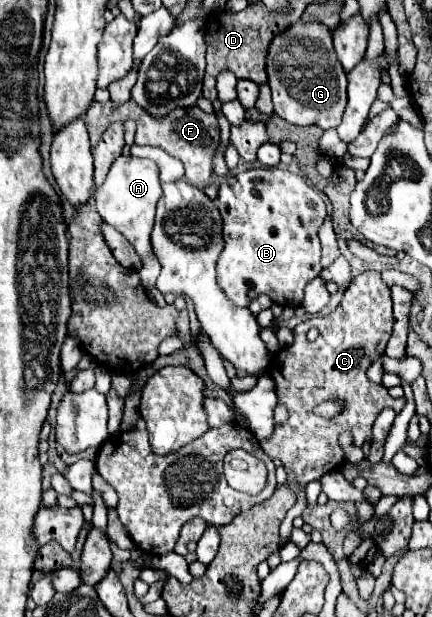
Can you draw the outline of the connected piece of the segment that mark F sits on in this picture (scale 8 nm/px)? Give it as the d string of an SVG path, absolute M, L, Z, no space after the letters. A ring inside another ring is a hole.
M197 105L191 109L175 109L163 119L155 119L143 113L137 119L137 145L153 145L167 151L171 157L185 165L185 179L195 187L205 187L211 183L213 175L213 155L219 145L219 123L215 115L203 113Z

